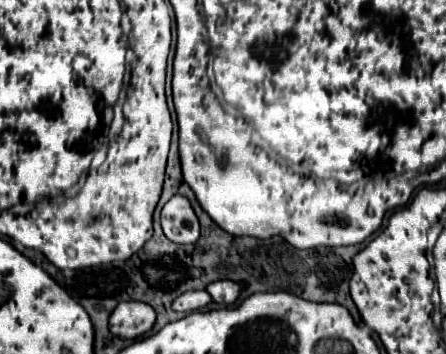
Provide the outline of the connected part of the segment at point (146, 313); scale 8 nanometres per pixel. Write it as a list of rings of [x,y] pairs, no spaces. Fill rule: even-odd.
[[[120,302],[110,314],[108,330],[118,338],[138,338],[148,332],[156,320],[154,308],[142,302]]]

